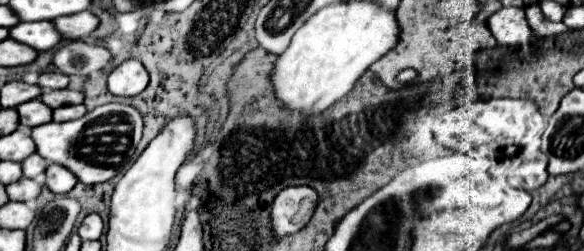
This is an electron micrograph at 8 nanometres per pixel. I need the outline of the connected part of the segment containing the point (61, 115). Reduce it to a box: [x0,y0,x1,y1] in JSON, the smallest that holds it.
[53,104,87,122]

